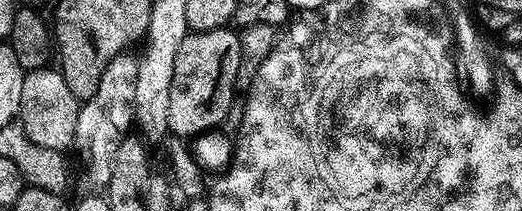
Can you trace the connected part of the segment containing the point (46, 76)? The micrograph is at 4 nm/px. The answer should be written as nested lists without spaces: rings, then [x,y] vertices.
[[[48,65],[26,72],[22,82],[17,122],[25,129],[25,133],[29,133],[29,141],[43,146],[44,149],[66,152],[67,147],[76,146],[77,143],[80,106],[81,100],[73,97],[69,85],[65,85],[62,70]]]

